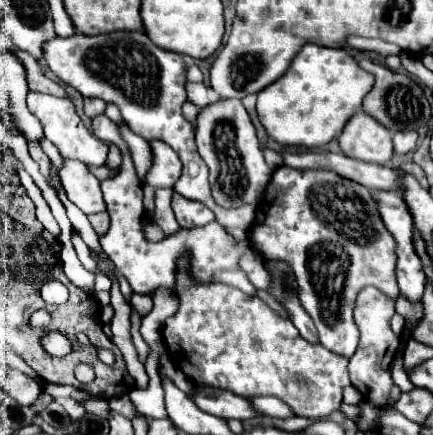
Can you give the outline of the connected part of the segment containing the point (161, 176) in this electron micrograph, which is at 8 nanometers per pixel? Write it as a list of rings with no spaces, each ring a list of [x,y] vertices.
[[[148,141],[152,149],[152,165],[146,173],[146,181],[143,186],[143,204],[149,215],[154,213],[154,191],[158,187],[172,187],[176,179],[180,177],[182,163],[174,149],[164,145],[164,141]]]

